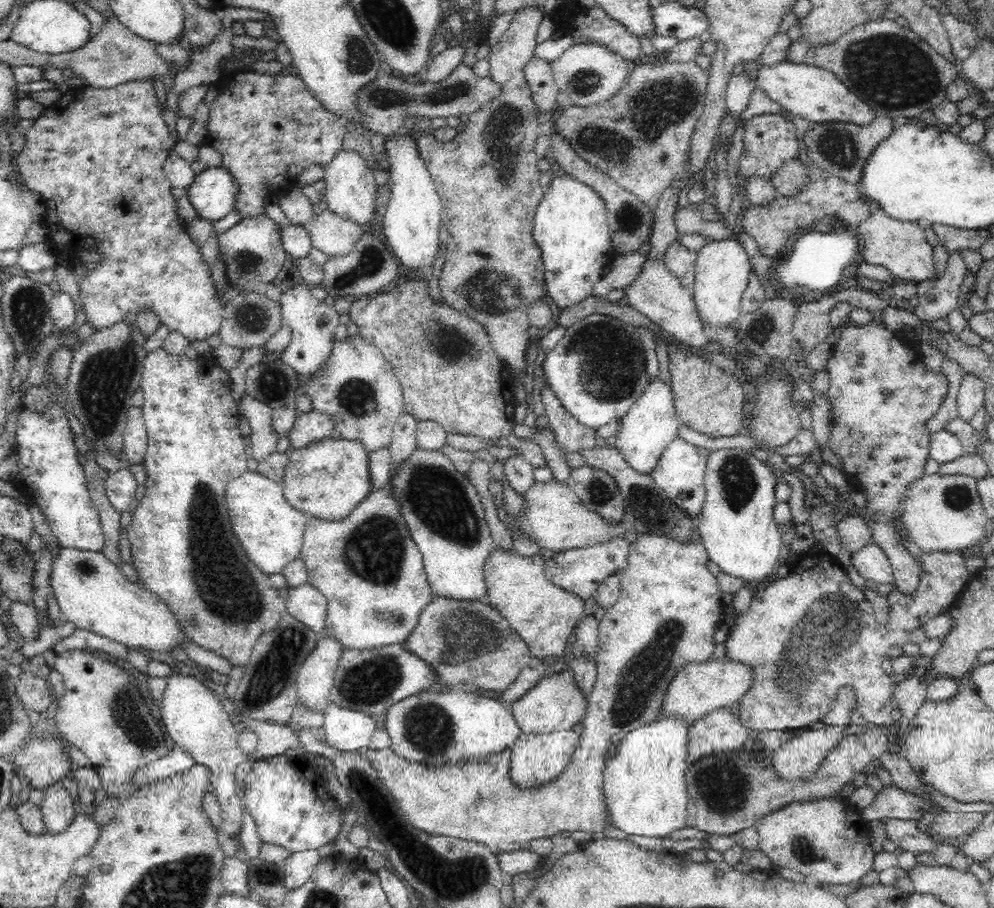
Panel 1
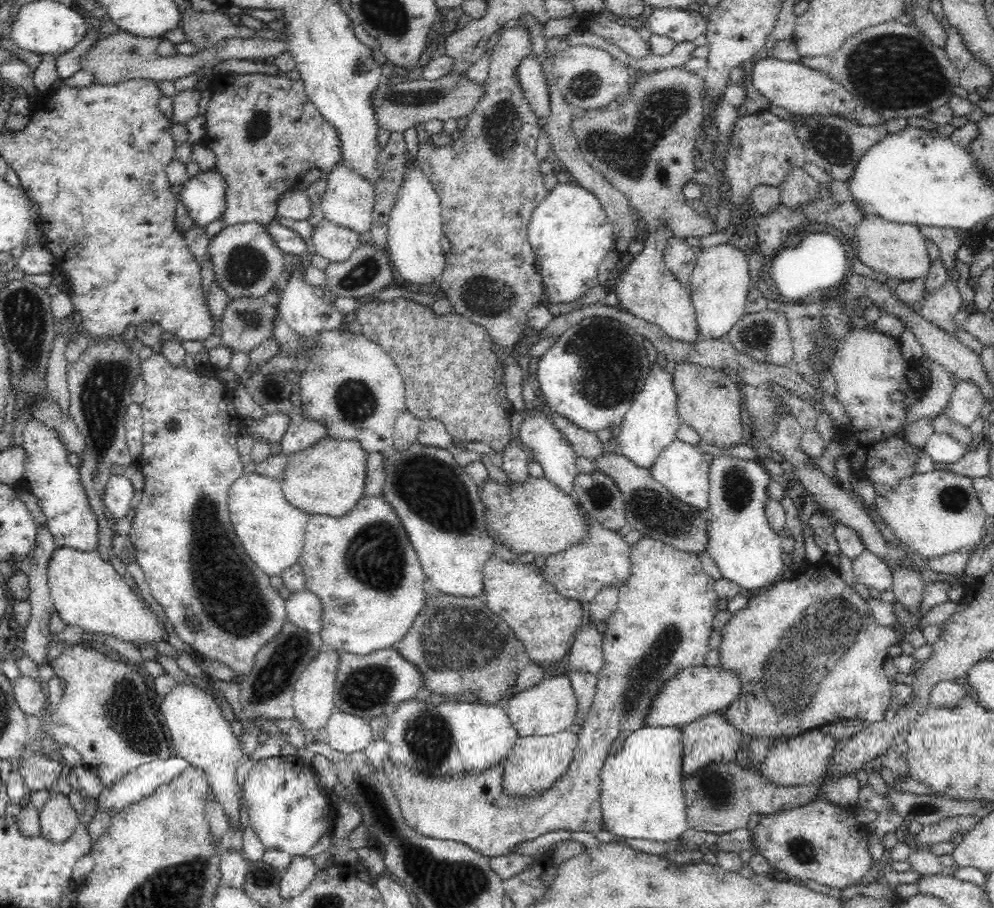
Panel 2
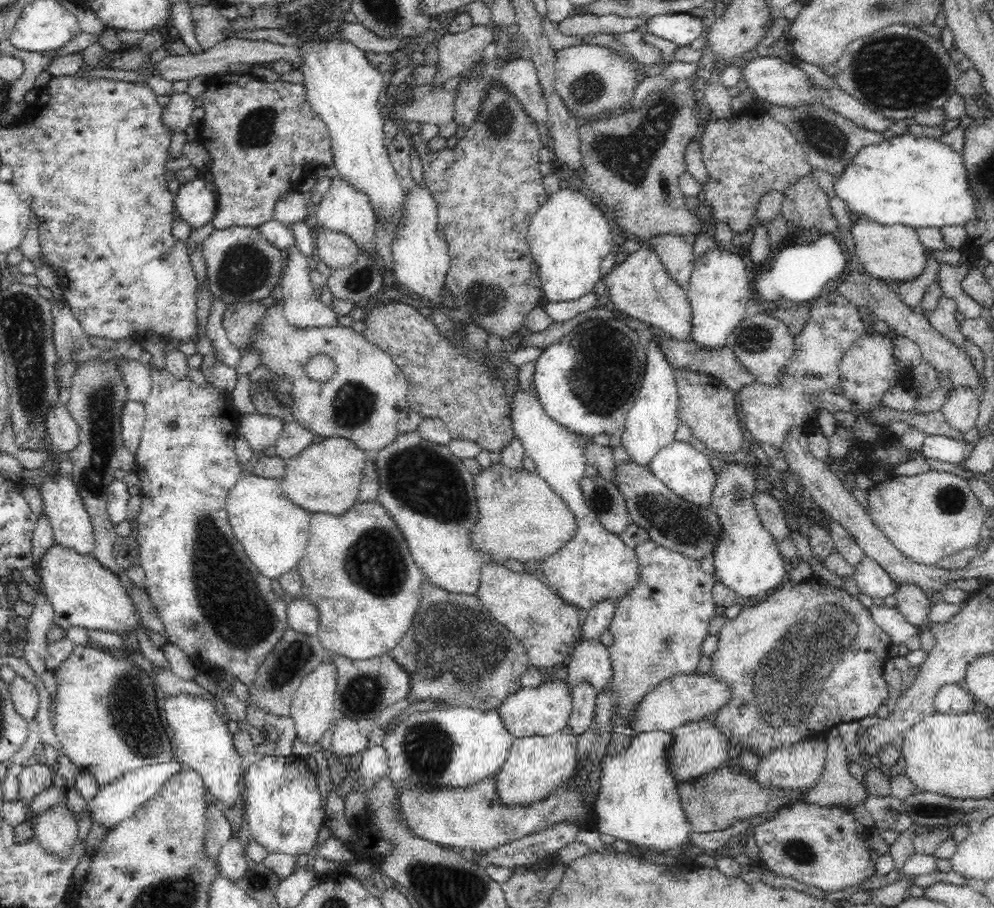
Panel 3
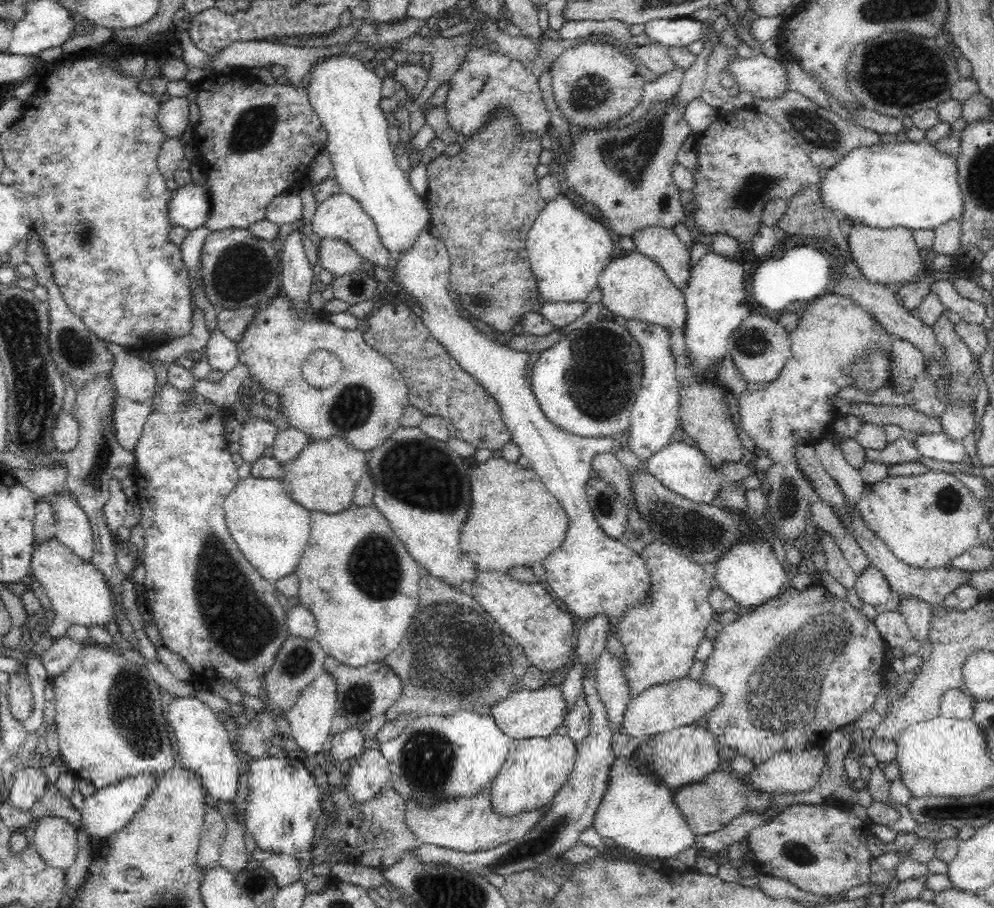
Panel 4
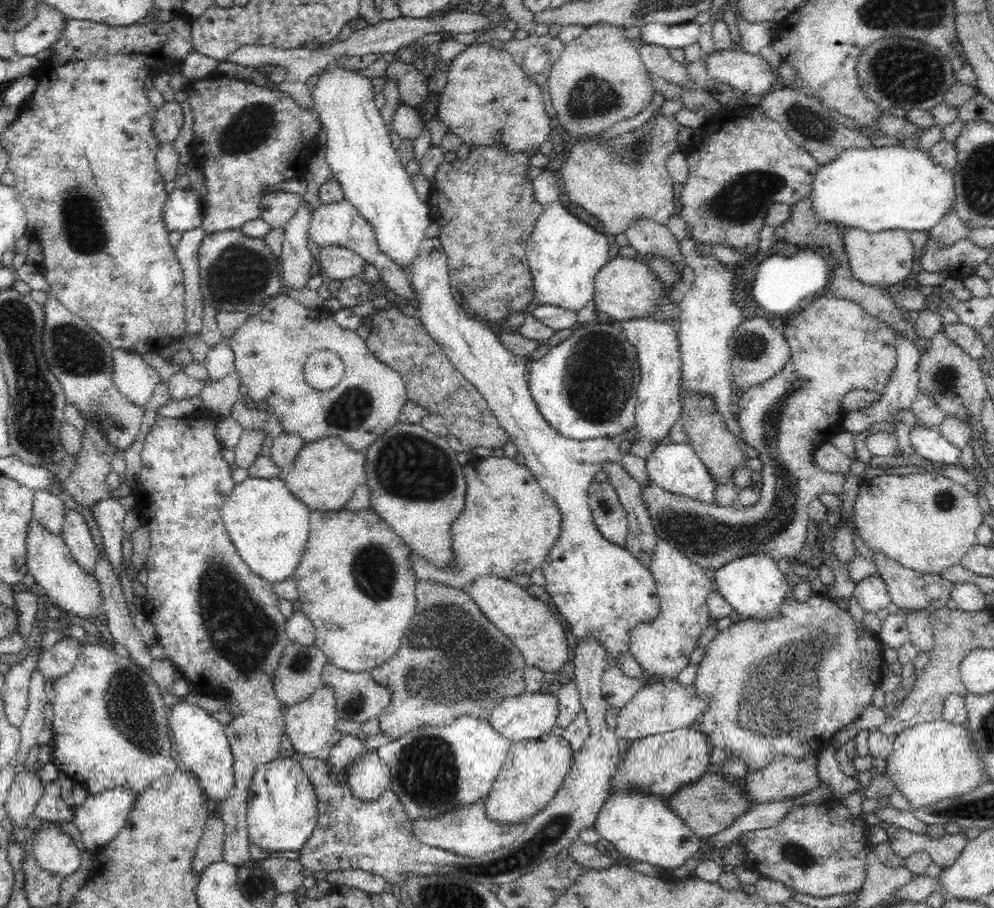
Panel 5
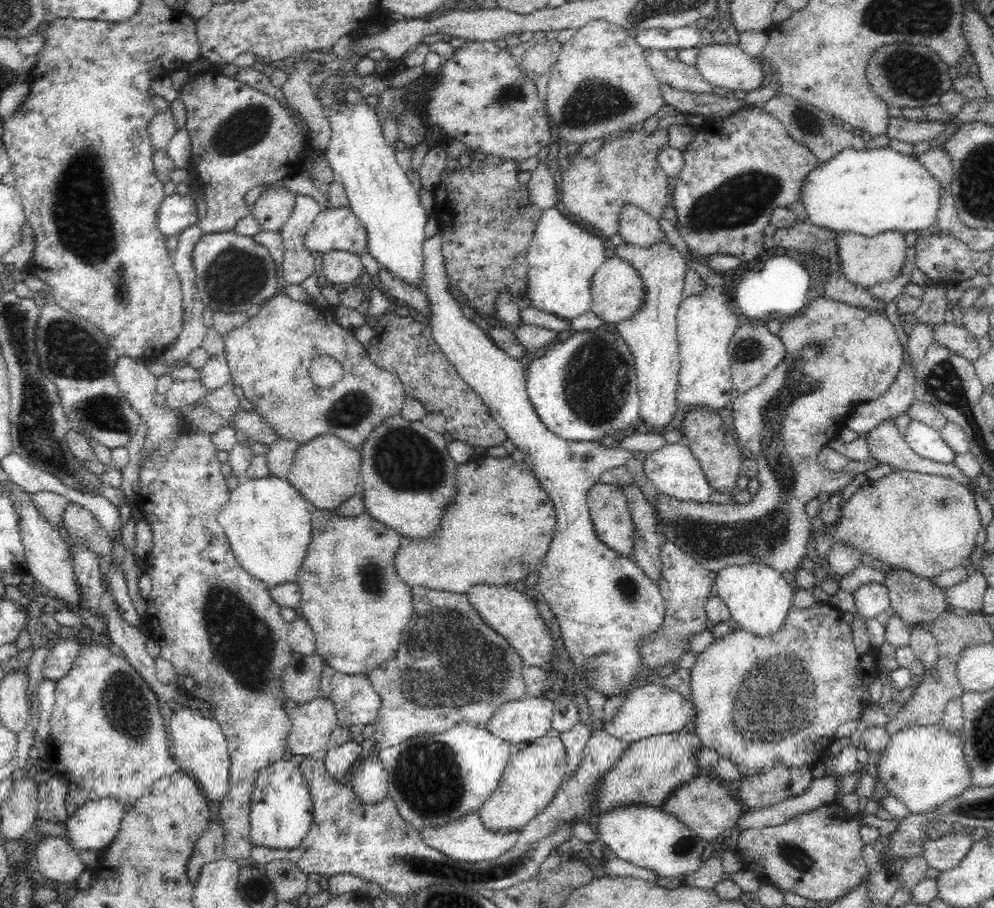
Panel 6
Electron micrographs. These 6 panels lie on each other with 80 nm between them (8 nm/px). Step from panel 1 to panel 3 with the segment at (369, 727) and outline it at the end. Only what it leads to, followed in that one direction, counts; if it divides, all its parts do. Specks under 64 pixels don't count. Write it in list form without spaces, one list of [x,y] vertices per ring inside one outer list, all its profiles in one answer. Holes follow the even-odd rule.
[[[342,717],[332,733],[333,753],[340,758],[361,753],[368,747],[368,736],[364,736],[358,729],[358,724],[354,720]]]

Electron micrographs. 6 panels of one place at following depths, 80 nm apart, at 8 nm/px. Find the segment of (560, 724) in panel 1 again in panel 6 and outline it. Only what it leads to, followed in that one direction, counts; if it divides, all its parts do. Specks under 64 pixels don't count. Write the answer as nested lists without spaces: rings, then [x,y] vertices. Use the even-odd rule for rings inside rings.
[[[542,696],[510,701],[498,708],[486,730],[510,745],[538,740],[551,730],[553,711],[554,702]]]

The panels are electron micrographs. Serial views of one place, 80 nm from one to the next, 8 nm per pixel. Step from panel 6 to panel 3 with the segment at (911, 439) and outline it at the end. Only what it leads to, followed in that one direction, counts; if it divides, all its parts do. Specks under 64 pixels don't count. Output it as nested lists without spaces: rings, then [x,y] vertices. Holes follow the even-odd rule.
[[[925,435],[920,454],[924,458],[956,464],[964,462],[968,449],[963,441],[944,435]]]

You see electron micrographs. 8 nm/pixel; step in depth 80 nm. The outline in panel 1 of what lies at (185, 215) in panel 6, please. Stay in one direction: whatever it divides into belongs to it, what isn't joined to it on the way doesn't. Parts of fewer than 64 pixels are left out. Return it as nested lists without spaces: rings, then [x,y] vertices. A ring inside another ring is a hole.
[[[222,167],[206,168],[195,175],[185,190],[190,204],[200,220],[221,220],[232,211],[236,196],[236,181]]]

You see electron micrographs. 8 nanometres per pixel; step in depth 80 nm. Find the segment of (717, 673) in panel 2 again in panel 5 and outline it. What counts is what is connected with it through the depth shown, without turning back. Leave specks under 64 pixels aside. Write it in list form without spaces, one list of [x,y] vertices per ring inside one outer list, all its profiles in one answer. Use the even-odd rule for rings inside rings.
[[[673,679],[658,681],[639,689],[635,696],[620,708],[614,734],[619,740],[634,742],[647,736],[687,728],[702,716],[708,708],[708,701],[699,698],[692,686],[684,687]]]

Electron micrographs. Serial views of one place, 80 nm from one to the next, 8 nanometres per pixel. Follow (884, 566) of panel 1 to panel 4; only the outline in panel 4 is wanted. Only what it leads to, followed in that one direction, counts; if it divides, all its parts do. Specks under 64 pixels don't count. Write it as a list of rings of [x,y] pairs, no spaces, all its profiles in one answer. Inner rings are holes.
[[[872,566],[864,569],[857,576],[855,590],[860,600],[873,607],[886,604],[893,597],[890,585],[884,575]]]

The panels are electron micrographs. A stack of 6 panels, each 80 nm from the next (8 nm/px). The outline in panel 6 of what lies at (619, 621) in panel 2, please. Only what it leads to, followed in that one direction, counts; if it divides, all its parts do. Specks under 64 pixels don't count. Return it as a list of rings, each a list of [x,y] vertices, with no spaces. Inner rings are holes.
[[[668,540],[660,545],[661,579],[660,592],[664,599],[665,617],[661,627],[639,646],[643,664],[651,669],[660,668],[668,662],[678,662],[680,654],[688,652],[688,638],[705,630],[708,619],[705,604],[713,596],[714,581],[710,579],[710,571],[688,556],[679,546]],[[476,811],[468,813],[460,820],[448,823],[443,827],[428,827],[423,828],[421,831],[419,834],[422,841],[432,849],[452,860],[468,863],[496,860],[499,856],[506,854],[506,852],[512,851],[512,848],[517,844],[521,832],[489,832],[482,825],[482,821],[480,821]]]

